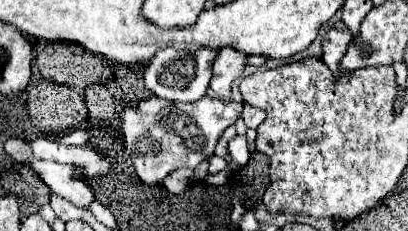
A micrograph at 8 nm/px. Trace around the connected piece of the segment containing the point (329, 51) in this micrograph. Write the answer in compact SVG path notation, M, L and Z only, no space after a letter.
M332 28L326 32L326 38L322 42L322 48L324 48L322 60L332 70L336 82L346 76L346 72L340 70L340 60L344 58L350 42L352 42L352 34L342 32L342 30L332 30Z

